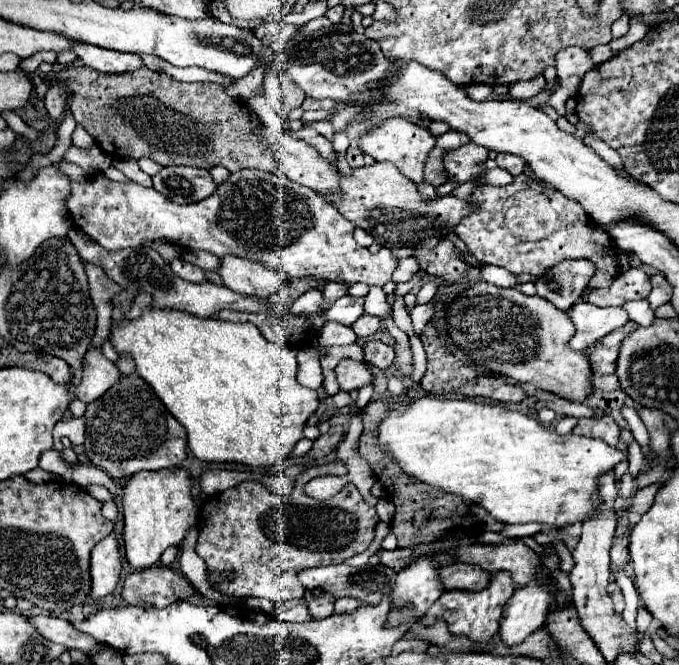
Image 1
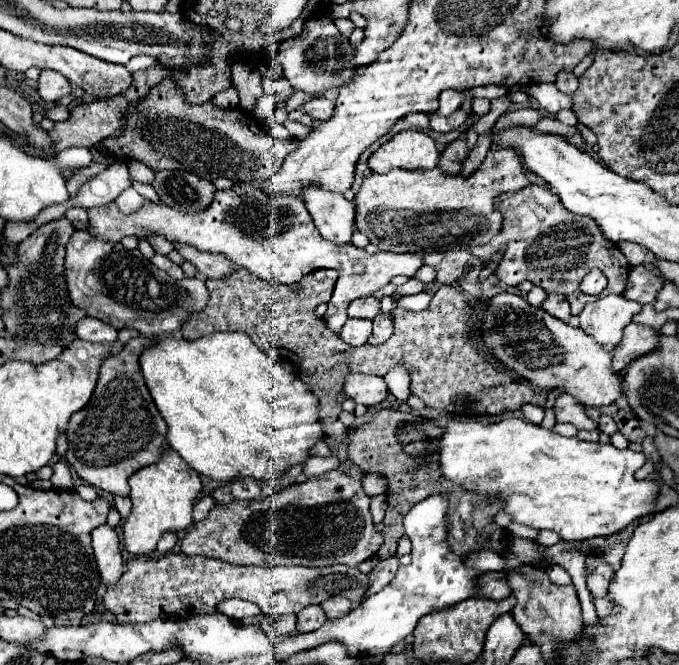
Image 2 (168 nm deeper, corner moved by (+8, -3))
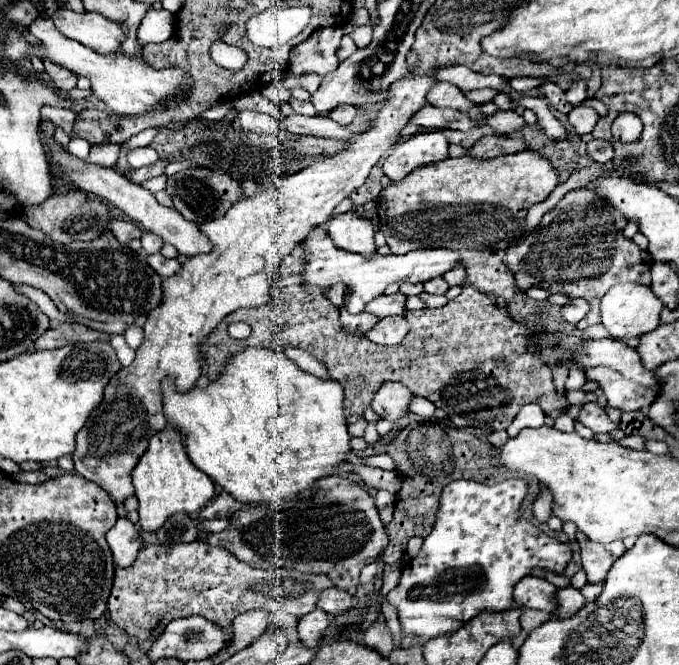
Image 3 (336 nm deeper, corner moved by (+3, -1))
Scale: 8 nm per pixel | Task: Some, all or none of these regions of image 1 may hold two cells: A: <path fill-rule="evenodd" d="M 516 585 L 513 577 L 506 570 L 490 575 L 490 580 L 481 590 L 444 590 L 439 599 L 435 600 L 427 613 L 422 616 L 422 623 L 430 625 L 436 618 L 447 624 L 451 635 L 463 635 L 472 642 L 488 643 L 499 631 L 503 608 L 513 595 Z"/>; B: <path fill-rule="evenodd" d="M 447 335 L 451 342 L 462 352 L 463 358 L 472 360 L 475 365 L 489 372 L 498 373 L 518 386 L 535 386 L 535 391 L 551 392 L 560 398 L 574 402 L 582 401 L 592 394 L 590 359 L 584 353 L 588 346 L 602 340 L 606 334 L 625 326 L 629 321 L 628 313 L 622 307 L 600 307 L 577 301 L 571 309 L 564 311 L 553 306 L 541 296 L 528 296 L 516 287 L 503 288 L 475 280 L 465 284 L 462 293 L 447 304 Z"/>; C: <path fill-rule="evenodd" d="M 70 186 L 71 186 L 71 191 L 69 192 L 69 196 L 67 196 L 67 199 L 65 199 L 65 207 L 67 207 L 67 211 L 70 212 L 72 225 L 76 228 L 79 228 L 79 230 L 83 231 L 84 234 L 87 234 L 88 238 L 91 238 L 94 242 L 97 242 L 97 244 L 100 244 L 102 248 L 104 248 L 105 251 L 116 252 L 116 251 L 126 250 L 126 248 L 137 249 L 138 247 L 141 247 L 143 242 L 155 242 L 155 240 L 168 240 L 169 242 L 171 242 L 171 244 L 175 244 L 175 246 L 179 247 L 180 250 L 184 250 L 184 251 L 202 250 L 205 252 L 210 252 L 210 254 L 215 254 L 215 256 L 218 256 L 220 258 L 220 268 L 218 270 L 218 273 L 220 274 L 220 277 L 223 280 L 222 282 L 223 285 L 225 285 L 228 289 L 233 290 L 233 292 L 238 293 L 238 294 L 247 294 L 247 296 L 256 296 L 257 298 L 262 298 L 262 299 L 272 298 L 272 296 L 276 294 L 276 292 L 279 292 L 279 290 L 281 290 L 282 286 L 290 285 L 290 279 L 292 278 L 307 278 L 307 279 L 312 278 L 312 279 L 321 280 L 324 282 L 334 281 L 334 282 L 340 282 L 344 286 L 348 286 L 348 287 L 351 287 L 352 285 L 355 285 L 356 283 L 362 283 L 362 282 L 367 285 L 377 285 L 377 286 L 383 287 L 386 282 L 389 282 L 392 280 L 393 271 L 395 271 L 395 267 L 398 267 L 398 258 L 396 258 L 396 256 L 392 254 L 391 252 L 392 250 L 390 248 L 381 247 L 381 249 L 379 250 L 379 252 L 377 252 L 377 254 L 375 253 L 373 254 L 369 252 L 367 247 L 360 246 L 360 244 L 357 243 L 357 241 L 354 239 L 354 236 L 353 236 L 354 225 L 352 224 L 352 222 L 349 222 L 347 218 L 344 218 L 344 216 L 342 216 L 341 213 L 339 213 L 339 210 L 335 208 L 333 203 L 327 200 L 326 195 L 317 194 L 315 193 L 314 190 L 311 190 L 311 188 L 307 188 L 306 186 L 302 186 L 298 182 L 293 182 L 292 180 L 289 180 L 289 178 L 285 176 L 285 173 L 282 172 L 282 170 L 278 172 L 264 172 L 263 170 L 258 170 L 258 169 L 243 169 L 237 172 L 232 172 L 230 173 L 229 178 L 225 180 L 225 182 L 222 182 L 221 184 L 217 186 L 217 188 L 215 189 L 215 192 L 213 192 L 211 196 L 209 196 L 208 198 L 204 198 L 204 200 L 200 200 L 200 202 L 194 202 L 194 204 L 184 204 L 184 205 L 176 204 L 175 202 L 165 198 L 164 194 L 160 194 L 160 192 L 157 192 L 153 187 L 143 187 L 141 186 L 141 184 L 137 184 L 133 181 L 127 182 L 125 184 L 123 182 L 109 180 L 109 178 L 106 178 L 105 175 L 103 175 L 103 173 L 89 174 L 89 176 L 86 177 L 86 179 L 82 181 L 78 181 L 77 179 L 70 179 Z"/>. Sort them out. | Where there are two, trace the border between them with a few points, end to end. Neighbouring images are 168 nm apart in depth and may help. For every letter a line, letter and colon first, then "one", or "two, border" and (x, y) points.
A: one
B: two, border (566, 311), (568, 318), (574, 326), (574, 332), (567, 343), (573, 349), (583, 351)
C: two, border (220, 258), (225, 254), (246, 257), (276, 269), (290, 278)

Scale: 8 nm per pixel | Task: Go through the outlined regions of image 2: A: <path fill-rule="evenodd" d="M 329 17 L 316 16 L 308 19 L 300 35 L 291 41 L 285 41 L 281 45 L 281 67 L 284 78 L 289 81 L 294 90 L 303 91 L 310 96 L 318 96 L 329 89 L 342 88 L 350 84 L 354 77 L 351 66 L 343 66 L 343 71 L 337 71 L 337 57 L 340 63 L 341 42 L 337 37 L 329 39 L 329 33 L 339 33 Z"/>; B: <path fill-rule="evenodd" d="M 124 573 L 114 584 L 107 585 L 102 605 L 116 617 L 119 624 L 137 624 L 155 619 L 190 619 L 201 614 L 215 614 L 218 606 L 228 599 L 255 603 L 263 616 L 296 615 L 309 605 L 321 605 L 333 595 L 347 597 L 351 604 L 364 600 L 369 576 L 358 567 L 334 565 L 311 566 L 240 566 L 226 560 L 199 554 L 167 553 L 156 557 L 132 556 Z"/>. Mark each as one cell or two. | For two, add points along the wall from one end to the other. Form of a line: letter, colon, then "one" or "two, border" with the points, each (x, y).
A: one
B: one

